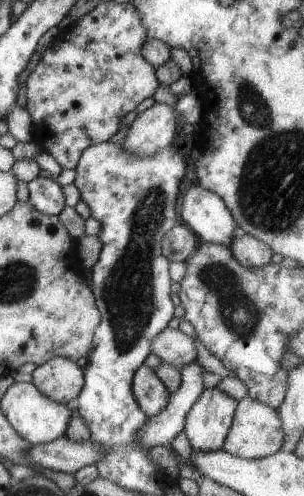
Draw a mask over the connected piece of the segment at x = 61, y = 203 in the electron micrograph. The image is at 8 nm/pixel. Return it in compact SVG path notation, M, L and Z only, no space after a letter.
M34 175L26 183L28 200L37 212L58 215L66 207L61 186L55 180Z

